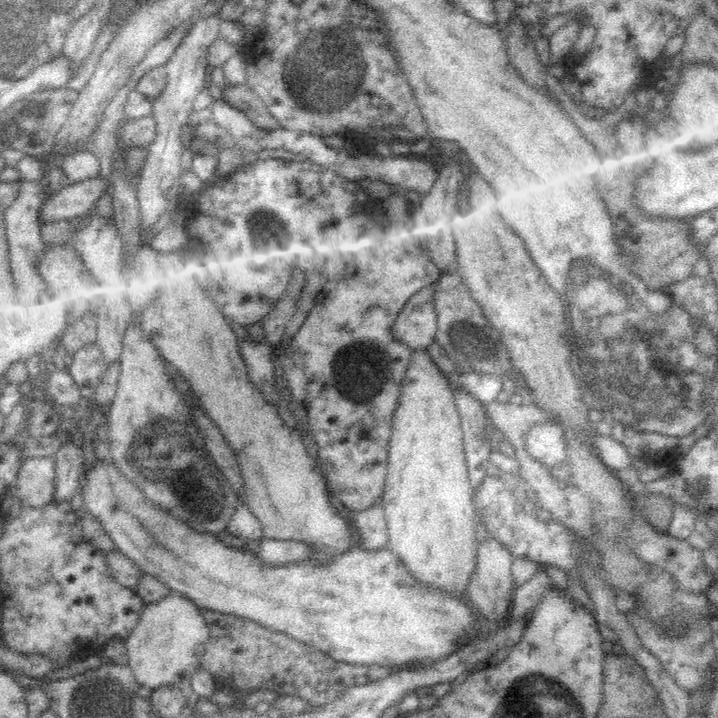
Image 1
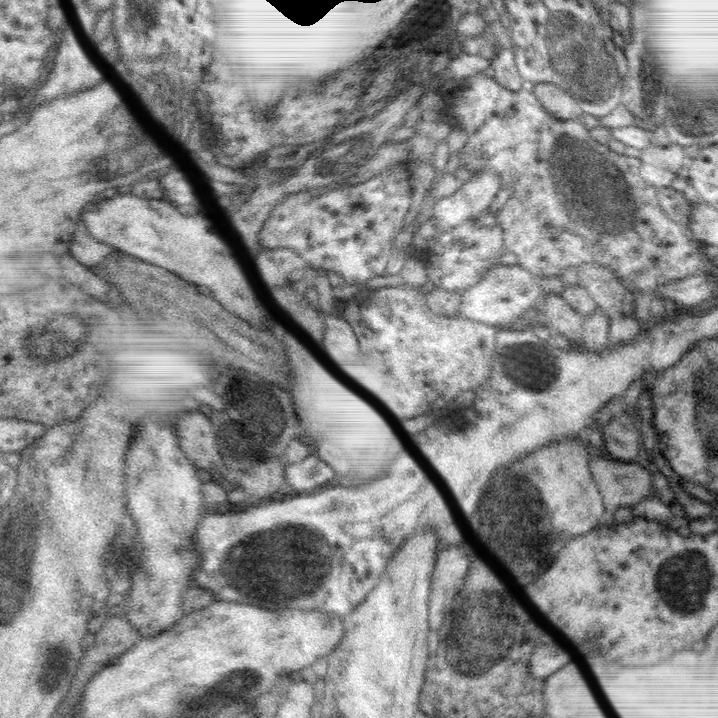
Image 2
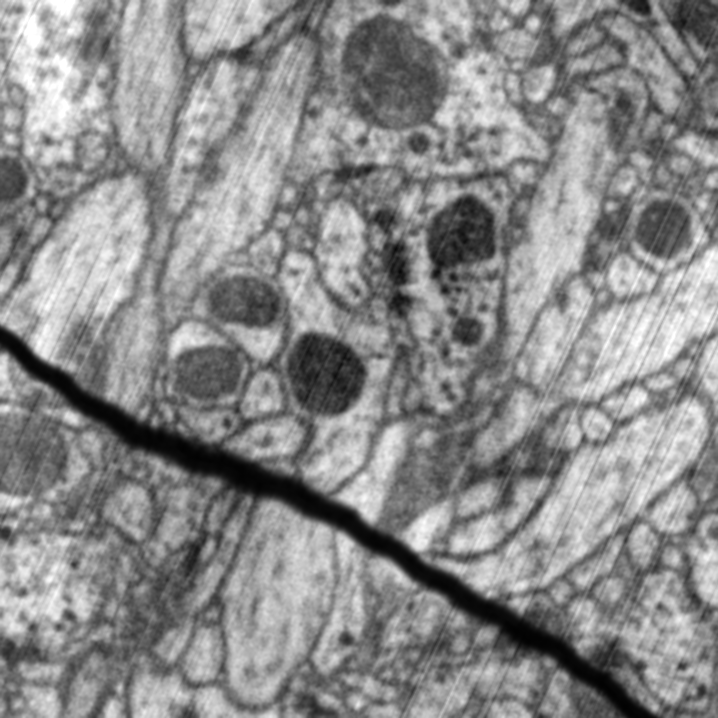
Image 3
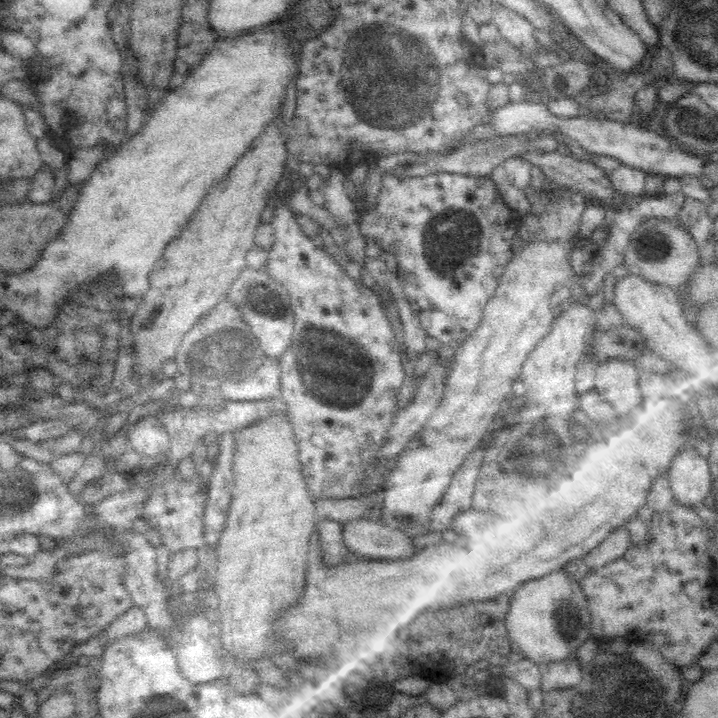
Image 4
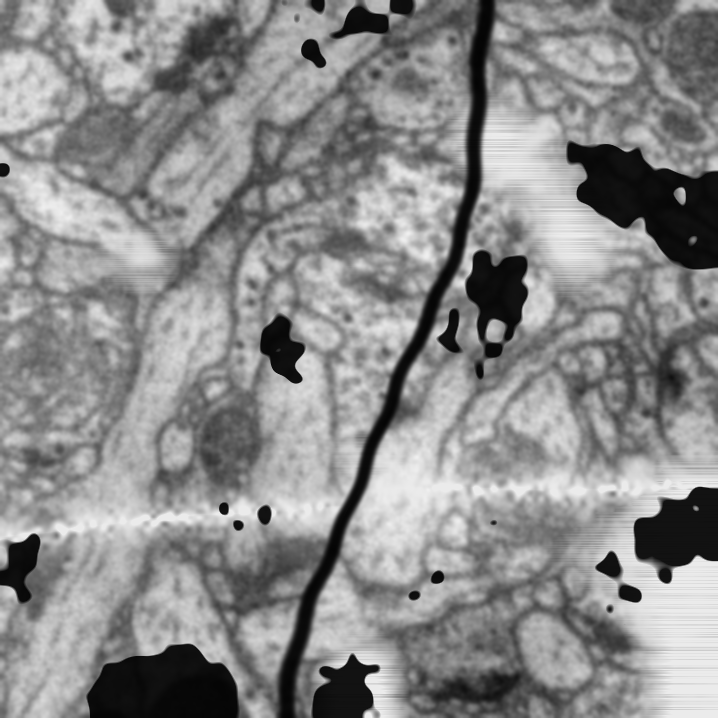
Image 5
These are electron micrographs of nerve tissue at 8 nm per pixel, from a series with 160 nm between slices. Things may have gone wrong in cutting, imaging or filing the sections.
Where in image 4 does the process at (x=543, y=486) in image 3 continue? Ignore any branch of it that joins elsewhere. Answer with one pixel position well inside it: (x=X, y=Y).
(x=474, y=526)

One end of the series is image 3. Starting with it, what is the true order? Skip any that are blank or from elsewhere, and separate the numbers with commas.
3, 4, 1, 5, 2

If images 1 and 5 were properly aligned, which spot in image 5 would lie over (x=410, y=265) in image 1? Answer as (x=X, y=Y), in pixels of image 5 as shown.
(x=301, y=268)

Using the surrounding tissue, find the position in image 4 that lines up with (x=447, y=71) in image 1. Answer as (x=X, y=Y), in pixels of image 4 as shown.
(x=268, y=80)

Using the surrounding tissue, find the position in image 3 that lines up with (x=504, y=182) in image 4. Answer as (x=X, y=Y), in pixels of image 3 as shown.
(x=509, y=182)

